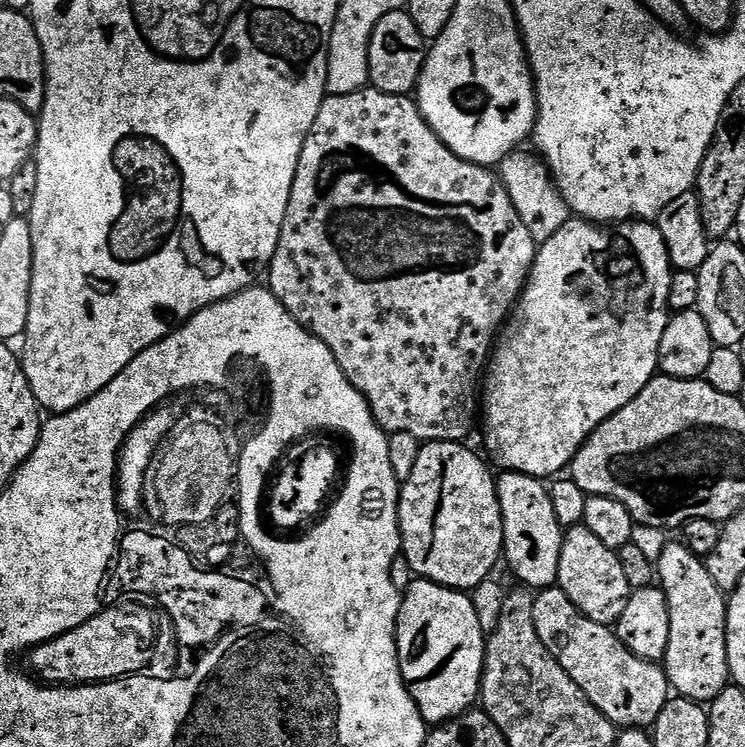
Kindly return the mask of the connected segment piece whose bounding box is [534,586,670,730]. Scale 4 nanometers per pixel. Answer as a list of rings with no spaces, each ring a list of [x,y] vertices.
[[[559,586],[546,588],[535,593],[536,601],[534,602],[534,626],[538,630],[538,638],[542,638],[542,642],[546,646],[546,650],[550,650],[550,654],[560,663],[562,670],[566,670],[566,674],[570,674],[570,678],[575,684],[580,687],[582,694],[590,701],[592,705],[597,708],[604,717],[615,724],[617,729],[620,730],[648,730],[653,727],[658,718],[658,714],[662,714],[662,710],[668,705],[670,699],[670,685],[668,683],[668,676],[665,674],[663,667],[659,663],[643,660],[635,656],[627,646],[620,639],[616,637],[615,631],[609,625],[599,624],[590,618],[586,618],[574,606],[574,602],[570,602],[570,598],[566,598],[566,594],[560,589]]]

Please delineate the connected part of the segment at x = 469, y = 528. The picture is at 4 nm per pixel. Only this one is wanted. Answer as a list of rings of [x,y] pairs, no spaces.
[[[430,440],[420,445],[418,454],[418,463],[410,473],[410,478],[406,478],[398,488],[398,507],[396,510],[396,519],[398,521],[398,544],[402,549],[402,554],[406,562],[410,562],[413,573],[421,580],[429,580],[435,584],[441,584],[444,588],[455,588],[457,590],[471,590],[479,586],[482,581],[489,579],[496,568],[496,563],[501,563],[504,554],[504,523],[502,522],[502,510],[498,502],[496,493],[496,476],[494,472],[484,465],[485,457],[483,455],[475,456],[468,449],[469,445],[464,442],[442,442],[441,440]]]

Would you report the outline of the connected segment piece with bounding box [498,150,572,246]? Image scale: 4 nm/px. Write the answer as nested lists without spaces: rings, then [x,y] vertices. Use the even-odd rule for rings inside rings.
[[[517,150],[507,155],[498,166],[498,175],[507,193],[510,194],[519,217],[525,223],[526,230],[529,230],[530,236],[539,246],[564,228],[568,219],[571,219],[572,212],[551,181],[551,173],[543,159],[533,151],[524,151]]]

